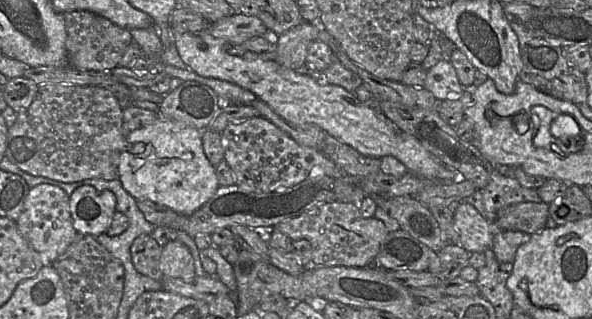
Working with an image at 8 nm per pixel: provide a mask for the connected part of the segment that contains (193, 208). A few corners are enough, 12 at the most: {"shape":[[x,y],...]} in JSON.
{"shape":[[159,118],[131,132],[119,178],[179,214],[220,187],[203,132]]}

